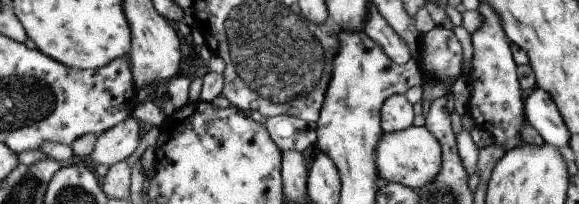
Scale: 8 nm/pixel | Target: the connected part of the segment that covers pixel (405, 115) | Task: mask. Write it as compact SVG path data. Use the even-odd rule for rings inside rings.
M404 94L388 96L380 106L380 127L383 133L404 130L411 126L414 110Z

